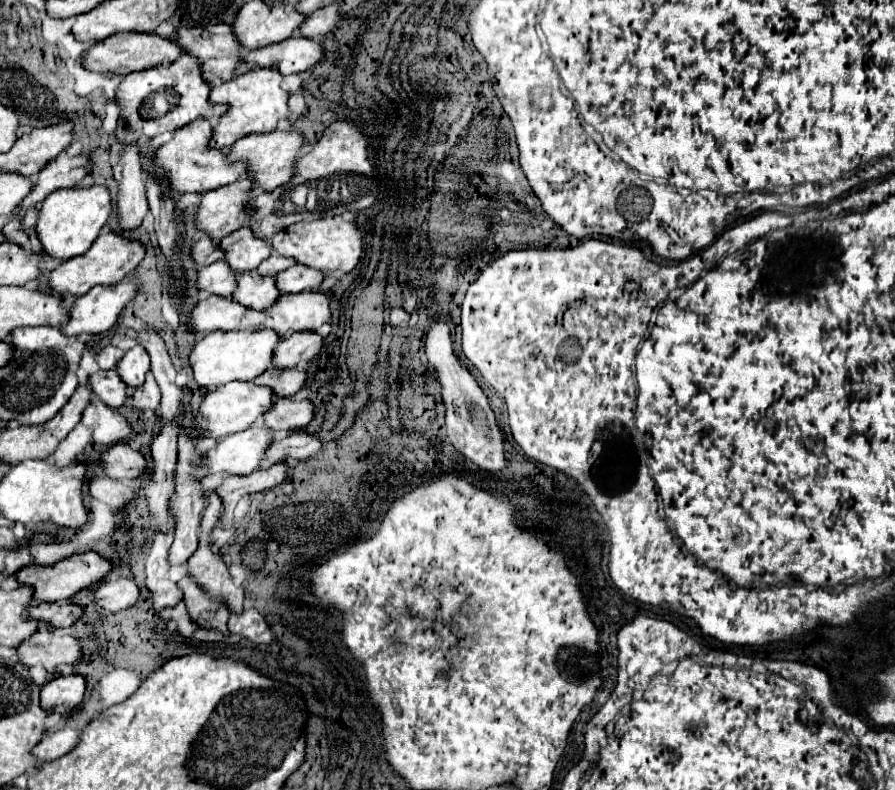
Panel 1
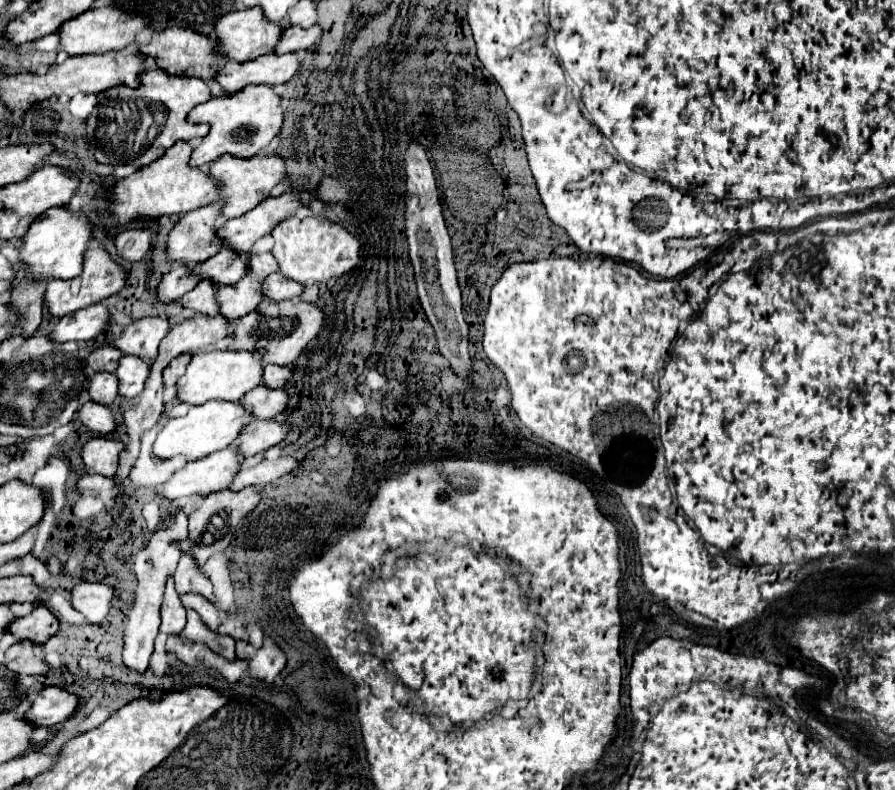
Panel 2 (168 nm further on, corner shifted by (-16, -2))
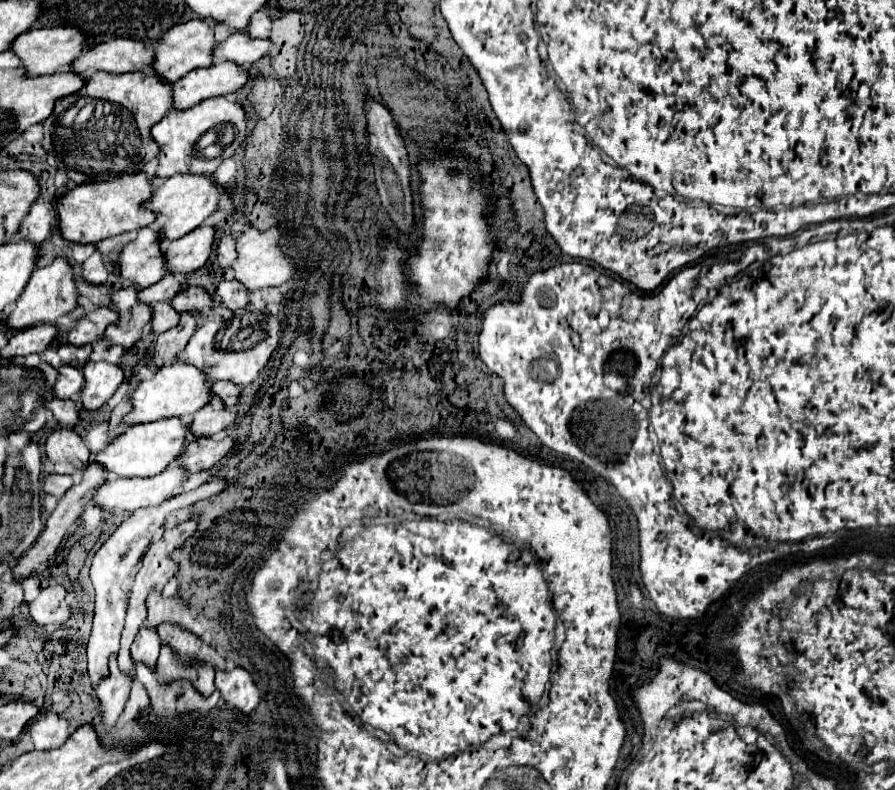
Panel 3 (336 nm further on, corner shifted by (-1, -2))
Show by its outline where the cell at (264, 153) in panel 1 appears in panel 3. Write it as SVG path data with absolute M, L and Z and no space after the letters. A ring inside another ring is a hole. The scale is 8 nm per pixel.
M177 173L169 179L165 179L165 183L161 183L155 189L155 195L149 203L145 203L145 207L149 207L151 211L157 211L157 223L159 231L163 233L163 239L167 241L175 241L179 237L183 237L185 233L197 229L209 215L213 215L219 209L221 199L227 195L227 187L223 183L217 183L211 175L197 175L197 173Z

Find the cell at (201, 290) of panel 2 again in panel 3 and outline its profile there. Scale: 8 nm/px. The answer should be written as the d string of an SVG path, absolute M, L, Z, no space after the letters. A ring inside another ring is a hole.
M169 301L153 303L153 321L151 321L151 327L157 333L165 333L165 331L177 327L177 319L179 317L181 317L181 313L173 311L173 307L169 307Z

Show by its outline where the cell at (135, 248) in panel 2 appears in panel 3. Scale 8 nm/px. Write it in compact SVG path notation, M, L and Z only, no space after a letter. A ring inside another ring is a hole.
M95 251L85 263L83 263L83 277L91 283L105 283L109 277L107 263L99 251Z

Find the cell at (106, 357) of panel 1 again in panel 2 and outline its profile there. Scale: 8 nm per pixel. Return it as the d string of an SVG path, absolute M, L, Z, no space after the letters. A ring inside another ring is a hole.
M104 345L104 347L94 349L94 351L88 355L86 363L88 363L94 371L108 371L108 373L114 373L114 371L116 371L116 363L118 363L120 357L122 357L122 351L120 351L120 349Z

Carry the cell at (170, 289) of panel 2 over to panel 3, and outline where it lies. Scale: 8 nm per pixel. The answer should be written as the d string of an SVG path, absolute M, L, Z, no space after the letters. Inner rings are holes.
M127 287L113 293L113 303L117 305L121 319L115 327L107 327L105 345L123 345L125 349L131 349L139 339L141 329L149 325L151 305L141 303L137 293L137 287Z

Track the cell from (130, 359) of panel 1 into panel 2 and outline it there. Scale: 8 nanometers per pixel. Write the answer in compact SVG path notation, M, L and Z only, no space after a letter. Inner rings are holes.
M124 355L114 375L118 377L118 395L132 399L144 389L144 383L148 379L148 365L136 355Z

